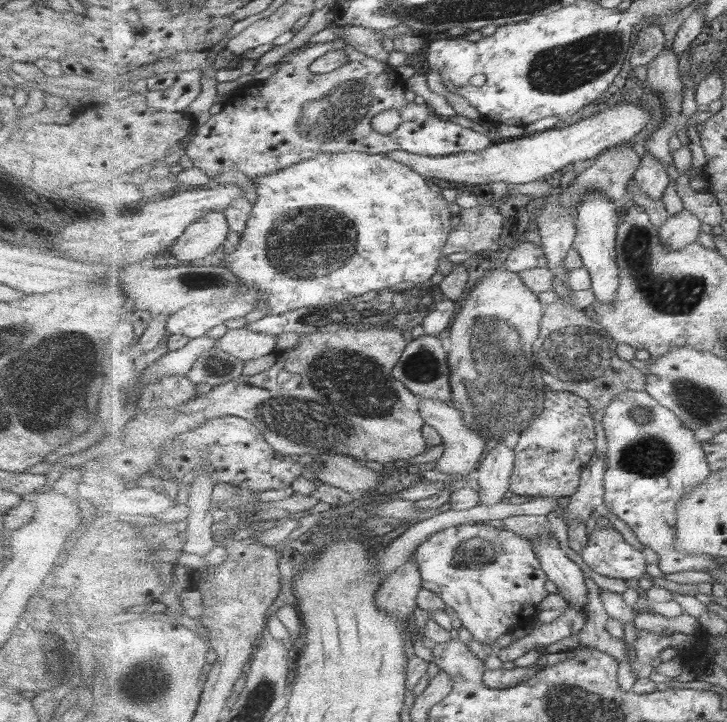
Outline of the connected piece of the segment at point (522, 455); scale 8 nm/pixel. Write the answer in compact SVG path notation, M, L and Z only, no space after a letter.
M547 392L544 397L544 406L540 416L531 421L529 426L516 432L514 450L516 453L515 465L510 479L512 495L524 497L569 497L571 498L580 488L581 478L595 455L595 422L589 412L590 402L581 395L572 392Z

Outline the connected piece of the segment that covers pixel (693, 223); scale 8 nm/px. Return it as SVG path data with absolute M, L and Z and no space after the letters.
M683 209L683 212L670 215L661 225L661 241L668 250L680 250L698 241L699 234L706 230L705 224L695 213Z

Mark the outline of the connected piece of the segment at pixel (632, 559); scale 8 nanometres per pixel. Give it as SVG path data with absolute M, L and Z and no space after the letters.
M611 525L595 528L580 554L591 570L605 577L638 581L647 576L645 553L625 542Z

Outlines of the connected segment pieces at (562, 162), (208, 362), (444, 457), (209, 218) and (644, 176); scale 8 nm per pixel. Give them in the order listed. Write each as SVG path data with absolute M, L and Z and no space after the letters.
M633 102L631 104L617 104L616 106L607 106L600 113L580 120L573 125L558 125L552 129L533 133L532 135L523 134L518 138L509 138L508 140L495 141L489 148L479 152L468 152L452 154L449 156L425 156L421 154L413 154L407 151L392 151L388 153L389 157L397 162L407 164L413 167L417 173L427 179L438 178L449 182L458 182L459 184L491 184L493 182L504 182L507 185L527 184L527 182L535 182L535 180L546 179L557 172L564 170L565 166L577 162L577 160L595 159L605 153L607 149L613 148L615 145L627 143L639 134L639 130L643 130L649 122L653 120L653 110L645 108L643 104Z
M213 347L197 359L187 376L196 384L210 384L216 387L239 378L243 374L243 368L243 359Z
M420 397L420 413L425 420L425 425L430 424L436 428L443 438L443 452L435 463L435 469L431 475L448 476L453 479L466 481L471 472L479 470L479 460L483 456L486 438L481 432L473 431L463 419L463 411L453 404L437 399L425 399Z
M211 211L194 222L179 237L168 253L175 254L179 262L197 262L219 251L227 240L230 226L224 212Z
M648 150L642 158L641 166L634 178L639 183L639 189L645 191L650 200L663 200L665 189L671 184L667 167Z

